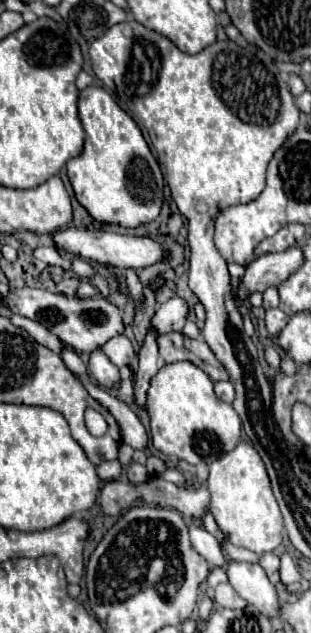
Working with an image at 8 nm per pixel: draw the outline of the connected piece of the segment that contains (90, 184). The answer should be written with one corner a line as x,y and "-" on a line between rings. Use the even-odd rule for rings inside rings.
88,86
79,93
78,114
80,114
80,120
82,120
82,126
86,133
84,147
82,154
78,154
76,158
70,158
66,164
68,178
74,188
76,200
88,210
88,214
94,220
98,220
102,224
118,224
124,228
138,228
138,226
144,226
144,224
152,222
154,218
158,218
162,202
164,202
164,194
162,194
164,180
162,180
160,166
158,166
156,158
152,156
136,122
100,86

